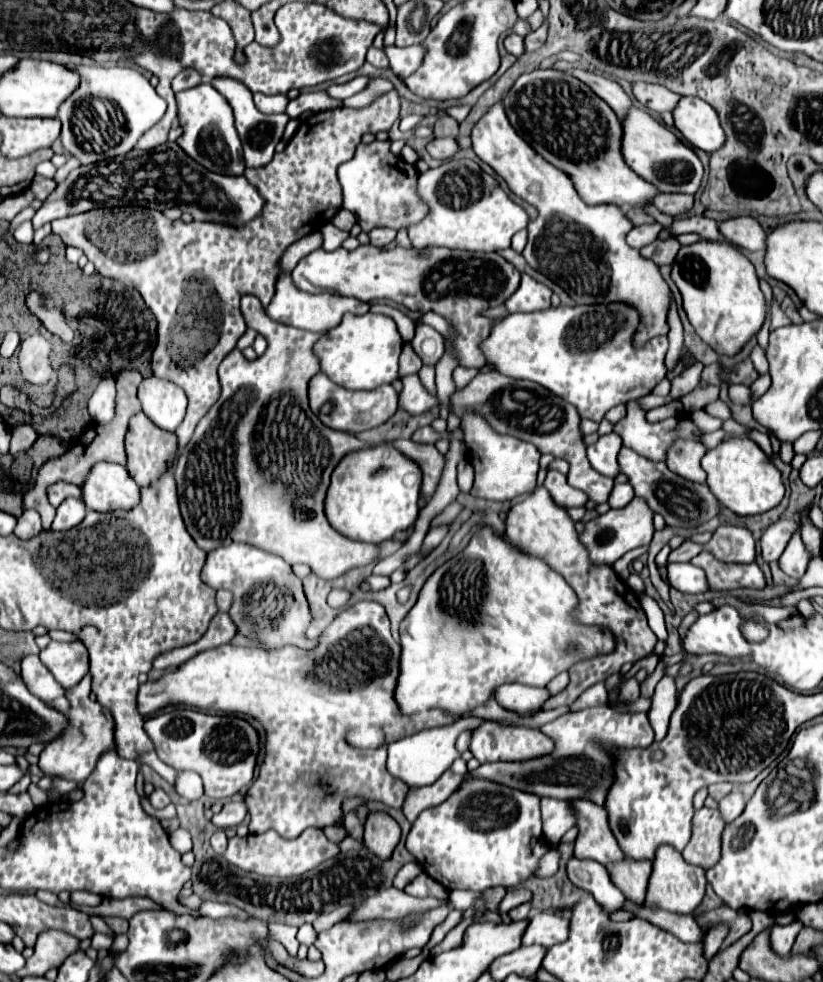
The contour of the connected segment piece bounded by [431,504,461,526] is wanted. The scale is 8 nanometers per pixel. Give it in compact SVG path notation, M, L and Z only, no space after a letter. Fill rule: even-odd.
M449 504L441 514L437 514L433 520L431 520L431 526L443 526L443 524L449 524L457 514L459 514L459 506L457 504Z

